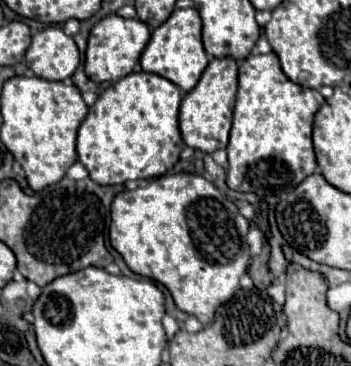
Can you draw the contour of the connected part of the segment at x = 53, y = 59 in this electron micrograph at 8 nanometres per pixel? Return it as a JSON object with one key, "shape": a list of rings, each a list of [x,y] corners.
{"shape":[[[49,26],[33,36],[25,62],[39,78],[65,80],[79,66],[79,50],[73,38],[61,28]]]}

